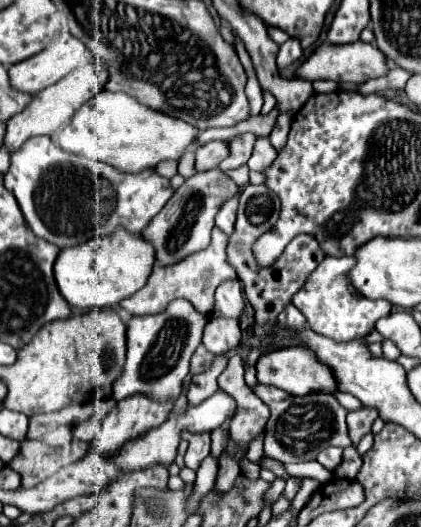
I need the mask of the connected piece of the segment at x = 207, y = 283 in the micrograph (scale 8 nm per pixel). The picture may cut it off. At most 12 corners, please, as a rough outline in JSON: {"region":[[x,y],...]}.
{"region":[[227,235],[173,267],[155,265],[147,285],[121,301],[135,315],[157,315],[183,297],[199,313],[215,289],[237,279]]}

